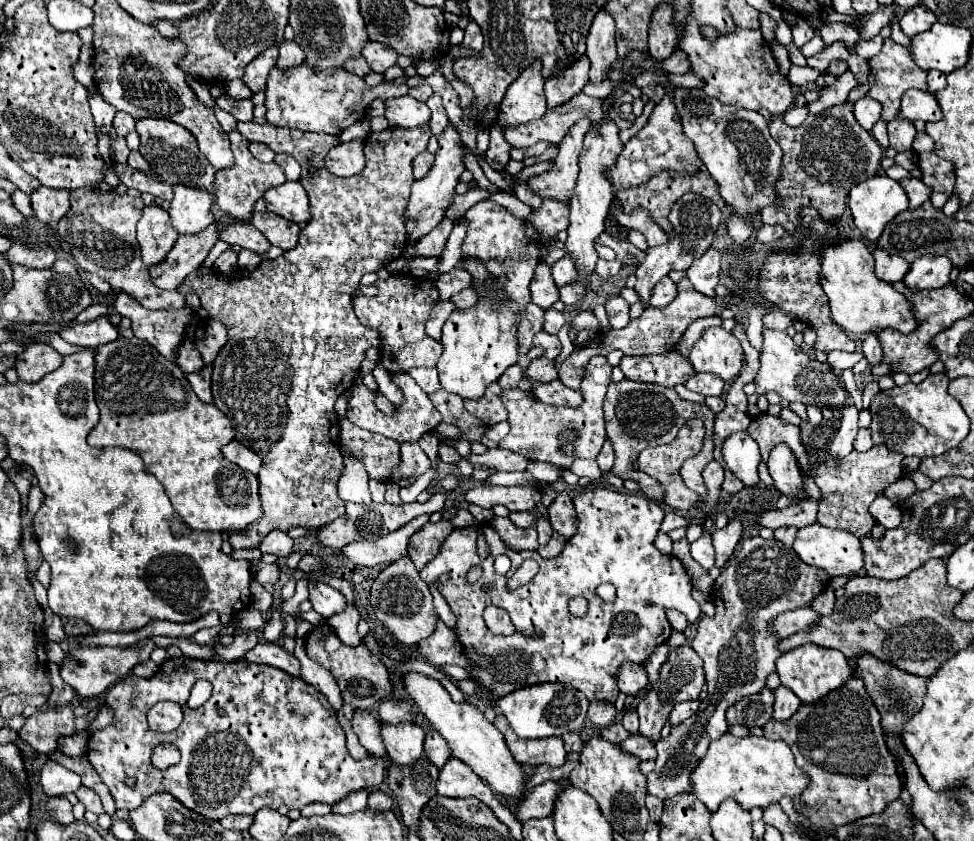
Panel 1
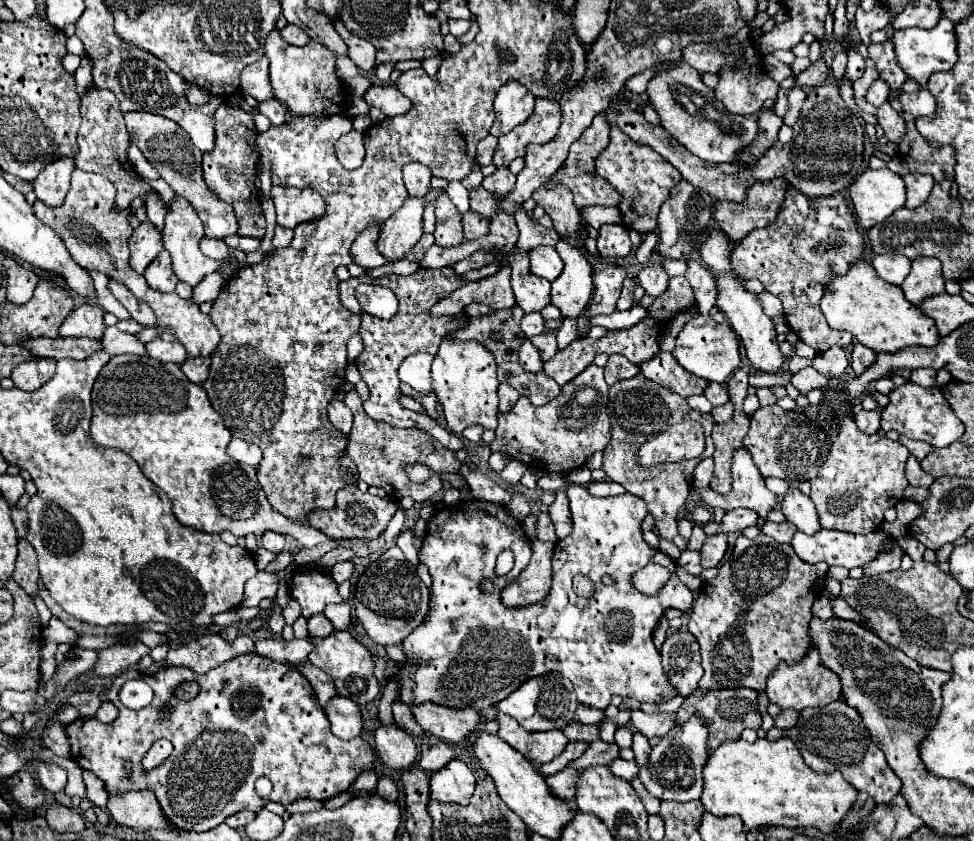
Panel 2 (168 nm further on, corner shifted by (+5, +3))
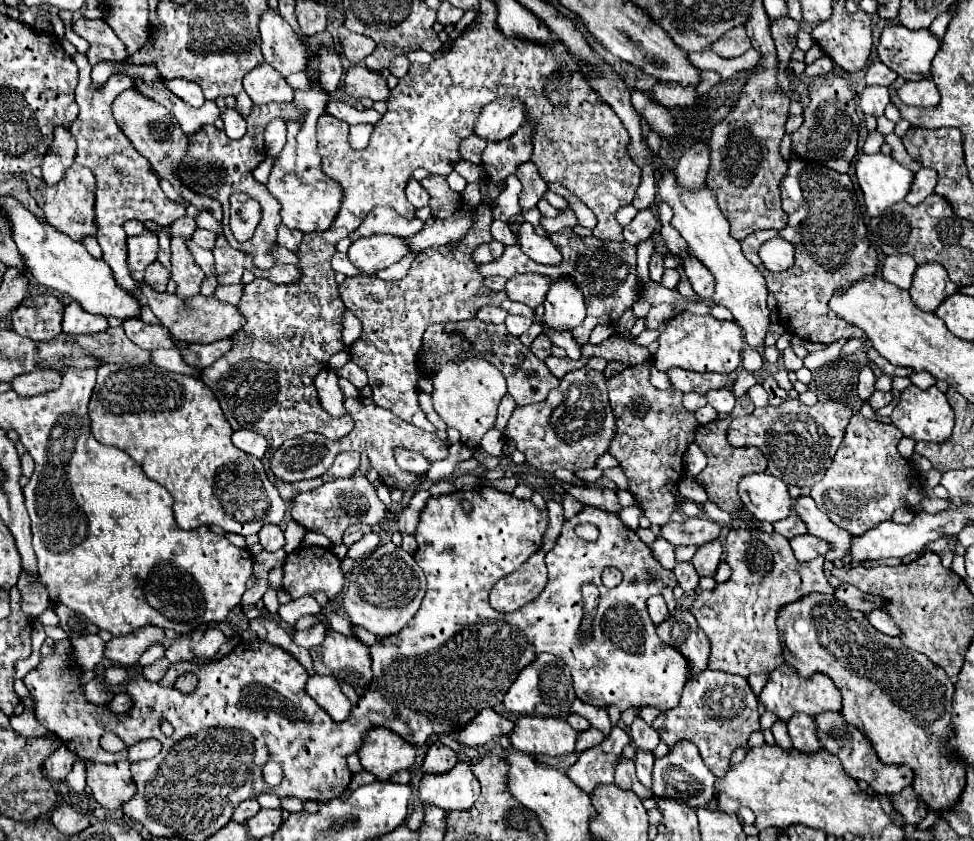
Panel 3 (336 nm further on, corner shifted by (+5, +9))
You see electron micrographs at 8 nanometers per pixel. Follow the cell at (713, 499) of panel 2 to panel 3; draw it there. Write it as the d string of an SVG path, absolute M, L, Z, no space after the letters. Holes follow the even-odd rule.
M753 473L743 477L739 495L745 507L759 519L775 523L791 515L793 499L787 485L769 473Z

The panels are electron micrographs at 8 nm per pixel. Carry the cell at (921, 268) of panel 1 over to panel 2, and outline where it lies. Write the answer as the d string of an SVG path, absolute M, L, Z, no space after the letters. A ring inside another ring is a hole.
M931 257L915 259L911 273L903 281L901 289L907 301L911 301L913 305L919 305L925 297L943 293L945 285L943 285L943 273L941 273L939 259L931 259Z

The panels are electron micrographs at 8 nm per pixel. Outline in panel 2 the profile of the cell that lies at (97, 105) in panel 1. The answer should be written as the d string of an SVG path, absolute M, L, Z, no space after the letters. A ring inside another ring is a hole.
M87 55L81 57L81 65L75 71L75 83L77 83L77 93L81 97L85 97L91 89L93 89L93 79L91 79L91 61L87 59Z

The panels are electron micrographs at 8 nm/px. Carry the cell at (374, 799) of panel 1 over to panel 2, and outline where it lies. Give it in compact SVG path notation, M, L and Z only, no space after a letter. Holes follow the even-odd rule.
M381 777L379 783L377 783L377 795L383 797L383 799L391 799L391 801L395 801L395 799L399 797L399 793L397 793L397 785L393 783L393 779L389 779L389 777Z

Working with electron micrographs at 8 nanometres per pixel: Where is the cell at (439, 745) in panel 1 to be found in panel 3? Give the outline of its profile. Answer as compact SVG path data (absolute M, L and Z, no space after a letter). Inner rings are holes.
M437 741L427 751L427 757L423 761L423 771L425 773L437 773L437 775L447 773L447 771L451 771L455 767L457 759L459 757L457 757L457 753L453 749L449 749L441 741Z

